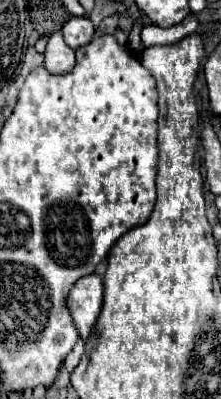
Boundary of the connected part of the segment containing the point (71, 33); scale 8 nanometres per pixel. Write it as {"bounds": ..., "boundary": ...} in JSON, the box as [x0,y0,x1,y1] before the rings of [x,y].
{"bounds":[61,16,95,48],"boundary":[[[73,16],[63,24],[61,32],[63,32],[63,38],[65,38],[67,46],[79,48],[81,44],[87,44],[93,38],[95,28],[93,28],[93,22],[89,18]]]}

